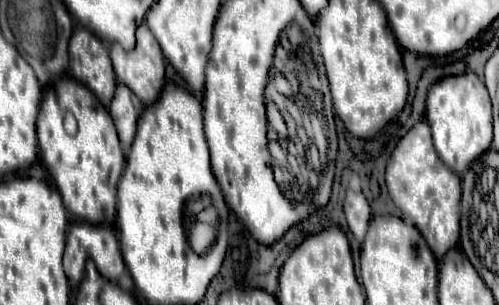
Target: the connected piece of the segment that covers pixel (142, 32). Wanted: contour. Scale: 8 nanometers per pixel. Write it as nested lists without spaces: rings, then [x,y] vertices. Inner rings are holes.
[[[145,25],[137,29],[137,47],[133,51],[125,51],[123,47],[111,47],[111,61],[117,81],[127,85],[145,107],[153,105],[159,99],[165,87],[165,57],[161,55],[159,43],[153,39],[153,33]]]

